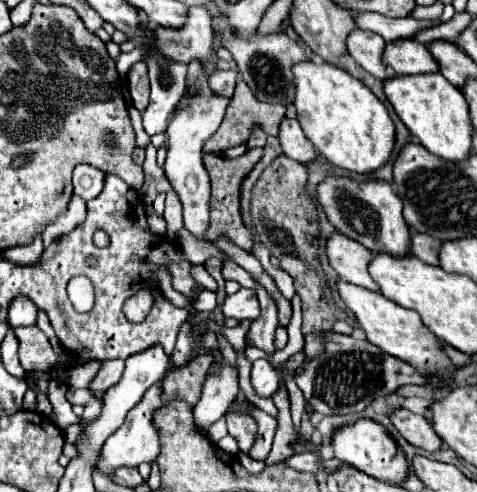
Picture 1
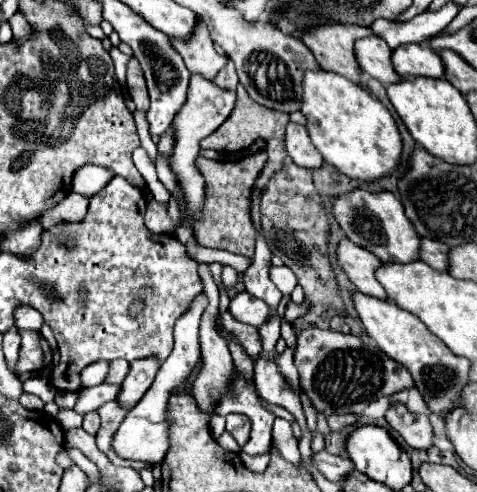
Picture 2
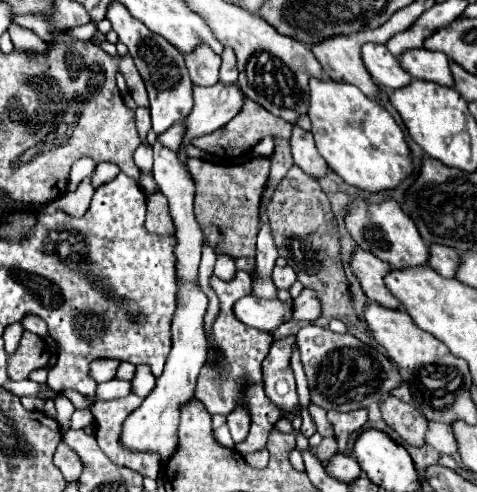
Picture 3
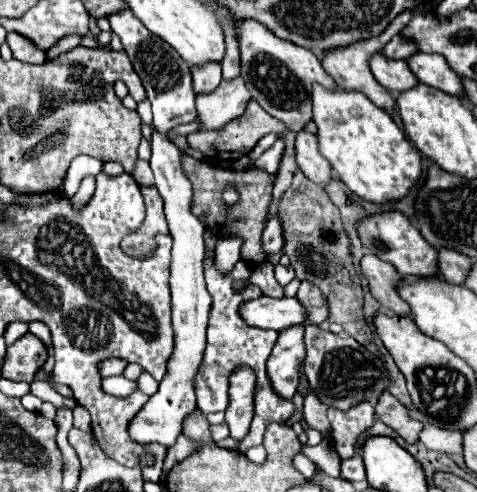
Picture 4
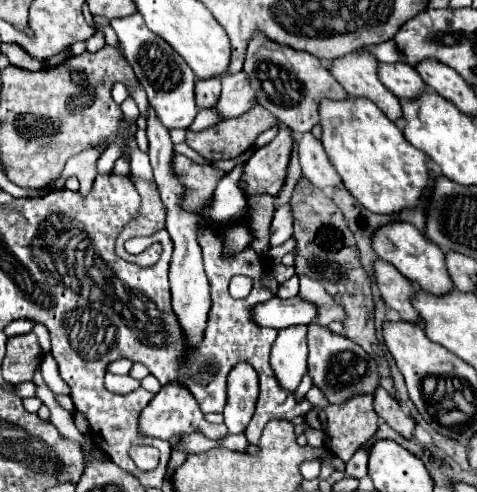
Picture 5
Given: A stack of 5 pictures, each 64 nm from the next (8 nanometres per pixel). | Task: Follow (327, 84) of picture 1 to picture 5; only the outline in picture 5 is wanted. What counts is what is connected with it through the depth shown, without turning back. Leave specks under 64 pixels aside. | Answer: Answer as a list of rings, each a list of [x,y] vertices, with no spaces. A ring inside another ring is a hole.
[[[348,96],[344,100],[330,100],[322,98],[318,104],[318,116],[322,126],[322,146],[328,154],[332,166],[336,168],[338,176],[342,178],[342,184],[352,192],[352,196],[370,212],[376,214],[396,214],[404,208],[410,208],[416,204],[418,196],[428,184],[428,166],[426,166],[426,154],[416,150],[404,134],[398,130],[398,126],[368,98],[362,96]]]

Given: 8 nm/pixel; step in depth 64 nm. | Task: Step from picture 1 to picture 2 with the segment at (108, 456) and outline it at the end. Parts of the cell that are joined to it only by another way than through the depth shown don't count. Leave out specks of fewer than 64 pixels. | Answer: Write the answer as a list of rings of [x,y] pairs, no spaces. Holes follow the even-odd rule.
[[[200,292],[192,304],[190,310],[178,318],[176,326],[174,326],[174,350],[168,356],[168,360],[164,360],[160,372],[156,374],[154,384],[148,388],[148,392],[142,396],[142,400],[126,414],[126,418],[122,420],[120,428],[116,430],[116,436],[112,438],[112,450],[124,458],[124,460],[138,460],[138,462],[146,462],[146,464],[160,464],[166,450],[168,450],[168,424],[166,424],[166,404],[168,398],[172,396],[172,390],[176,390],[178,386],[182,386],[188,378],[188,374],[192,372],[192,368],[196,366],[196,362],[202,358],[200,356],[200,342],[196,340],[198,334],[198,326],[200,326],[200,316],[208,306],[208,296],[204,292]]]

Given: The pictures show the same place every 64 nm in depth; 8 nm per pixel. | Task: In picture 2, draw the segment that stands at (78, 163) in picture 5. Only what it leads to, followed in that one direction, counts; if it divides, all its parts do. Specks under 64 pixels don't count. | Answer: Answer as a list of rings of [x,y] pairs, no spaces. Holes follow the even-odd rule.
[[[70,194],[70,196],[66,196],[58,206],[56,206],[56,210],[52,208],[48,214],[44,214],[44,216],[48,216],[46,220],[40,220],[40,224],[42,224],[42,228],[52,228],[52,226],[58,226],[58,224],[74,224],[74,222],[80,222],[80,220],[84,220],[84,216],[86,216],[86,208],[88,208],[88,198],[84,198],[84,196],[80,196],[80,194]]]

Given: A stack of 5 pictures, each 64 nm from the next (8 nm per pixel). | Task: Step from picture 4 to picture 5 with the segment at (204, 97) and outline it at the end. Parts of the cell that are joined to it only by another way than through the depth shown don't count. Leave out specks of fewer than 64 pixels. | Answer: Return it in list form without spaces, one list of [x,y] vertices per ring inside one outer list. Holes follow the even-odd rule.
[[[238,72],[232,76],[222,76],[222,94],[214,108],[214,112],[220,116],[220,120],[242,116],[254,104],[256,104],[256,94],[250,90],[250,84],[248,84],[244,72]]]

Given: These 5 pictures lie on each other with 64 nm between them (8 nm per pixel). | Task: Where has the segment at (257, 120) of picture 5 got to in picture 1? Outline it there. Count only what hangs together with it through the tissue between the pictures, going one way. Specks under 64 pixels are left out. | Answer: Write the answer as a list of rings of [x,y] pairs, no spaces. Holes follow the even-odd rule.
[[[238,78],[238,80],[236,80],[234,96],[232,96],[232,100],[230,100],[230,104],[228,104],[228,108],[226,108],[226,116],[224,116],[220,128],[216,130],[216,134],[204,144],[204,152],[224,152],[224,150],[228,150],[228,148],[232,148],[232,146],[248,140],[250,128],[252,128],[254,124],[260,124],[266,134],[276,136],[276,134],[278,134],[278,124],[280,124],[280,120],[284,118],[284,114],[286,114],[286,108],[284,108],[282,104],[260,102],[260,100],[256,99],[256,96],[252,96],[252,90],[244,84],[244,80]]]

